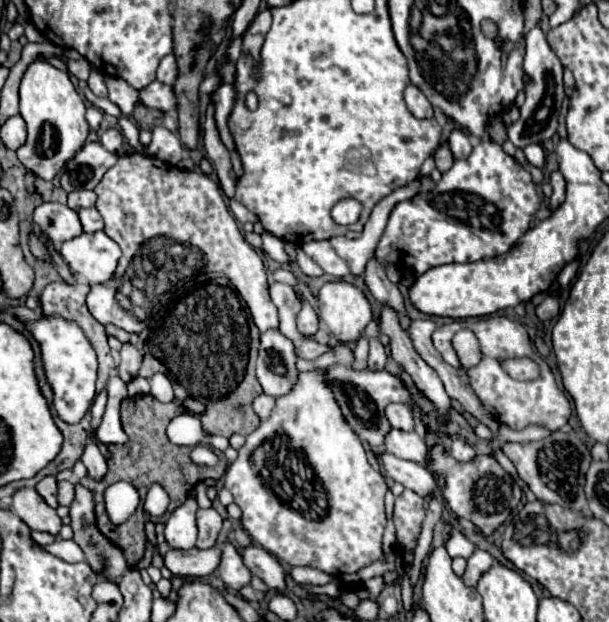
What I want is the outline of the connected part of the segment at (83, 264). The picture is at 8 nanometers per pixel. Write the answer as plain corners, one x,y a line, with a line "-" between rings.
96,231
64,241
60,255
74,273
82,275
90,285
96,285
106,283
114,275
122,251
104,231

